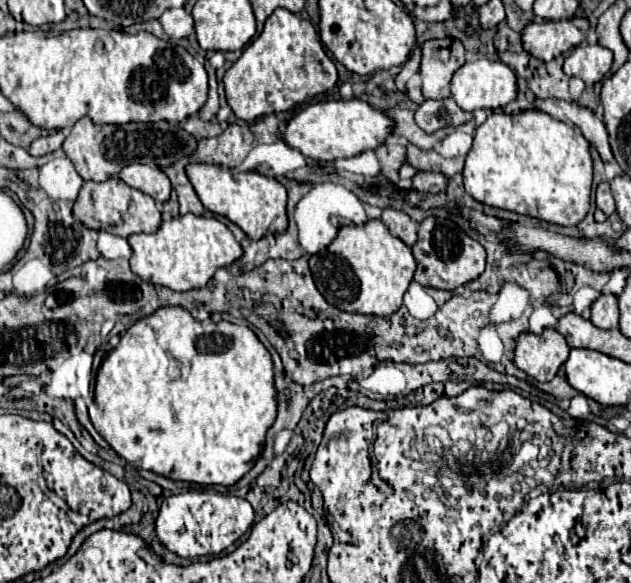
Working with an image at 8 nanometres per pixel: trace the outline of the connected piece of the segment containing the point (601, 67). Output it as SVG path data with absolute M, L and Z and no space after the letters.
M583 42L565 60L563 70L567 76L577 76L587 86L591 86L603 80L603 76L611 70L611 64L613 64L613 52L609 48Z

